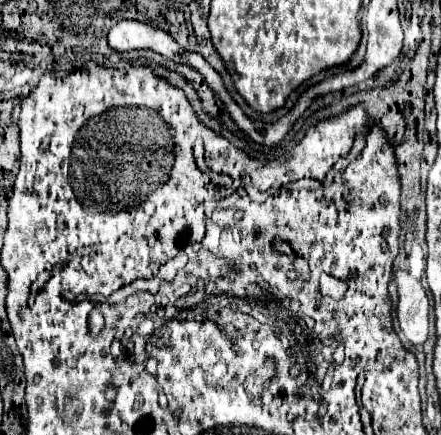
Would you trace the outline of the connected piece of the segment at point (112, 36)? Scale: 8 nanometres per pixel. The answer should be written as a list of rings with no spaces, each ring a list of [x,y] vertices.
[[[124,19],[118,21],[108,33],[108,43],[116,51],[134,51],[134,49],[152,49],[174,63],[186,63],[186,51],[162,29],[152,27],[142,21]]]

